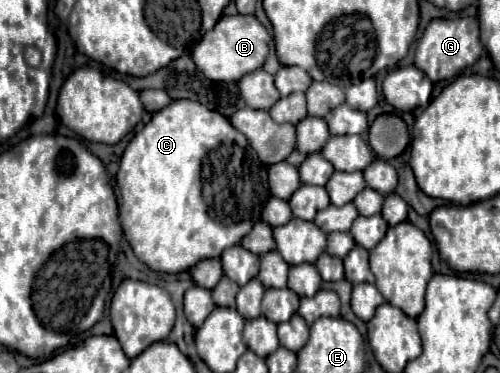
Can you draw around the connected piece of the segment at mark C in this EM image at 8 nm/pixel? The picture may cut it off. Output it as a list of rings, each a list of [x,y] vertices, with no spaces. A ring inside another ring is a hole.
[[[173,100],[167,108],[139,130],[125,148],[117,172],[121,194],[119,220],[135,256],[155,272],[183,272],[203,258],[219,258],[225,248],[239,240],[261,220],[263,206],[269,200],[267,172],[259,166],[247,138],[231,126],[217,110],[205,108],[193,100]]]

